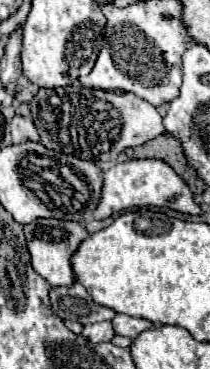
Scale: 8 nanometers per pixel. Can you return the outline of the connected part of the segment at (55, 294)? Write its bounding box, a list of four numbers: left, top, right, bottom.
[49,281,117,325]

